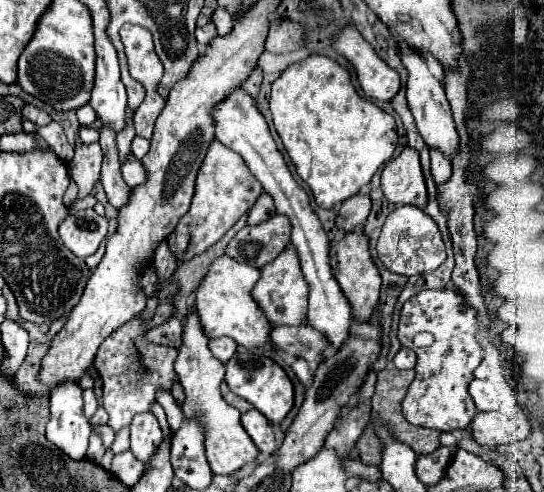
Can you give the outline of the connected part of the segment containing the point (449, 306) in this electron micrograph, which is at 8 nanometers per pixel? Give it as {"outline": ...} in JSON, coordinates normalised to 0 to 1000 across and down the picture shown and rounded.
{"outline":[[[833,585],[778,589],[741,622],[730,687],[767,720],[763,772],[741,813],[741,841],[756,862],[800,870],[807,878],[851,874],[862,866],[877,833],[858,789],[869,772],[869,752],[888,728],[873,679],[877,634],[862,626]]]}

